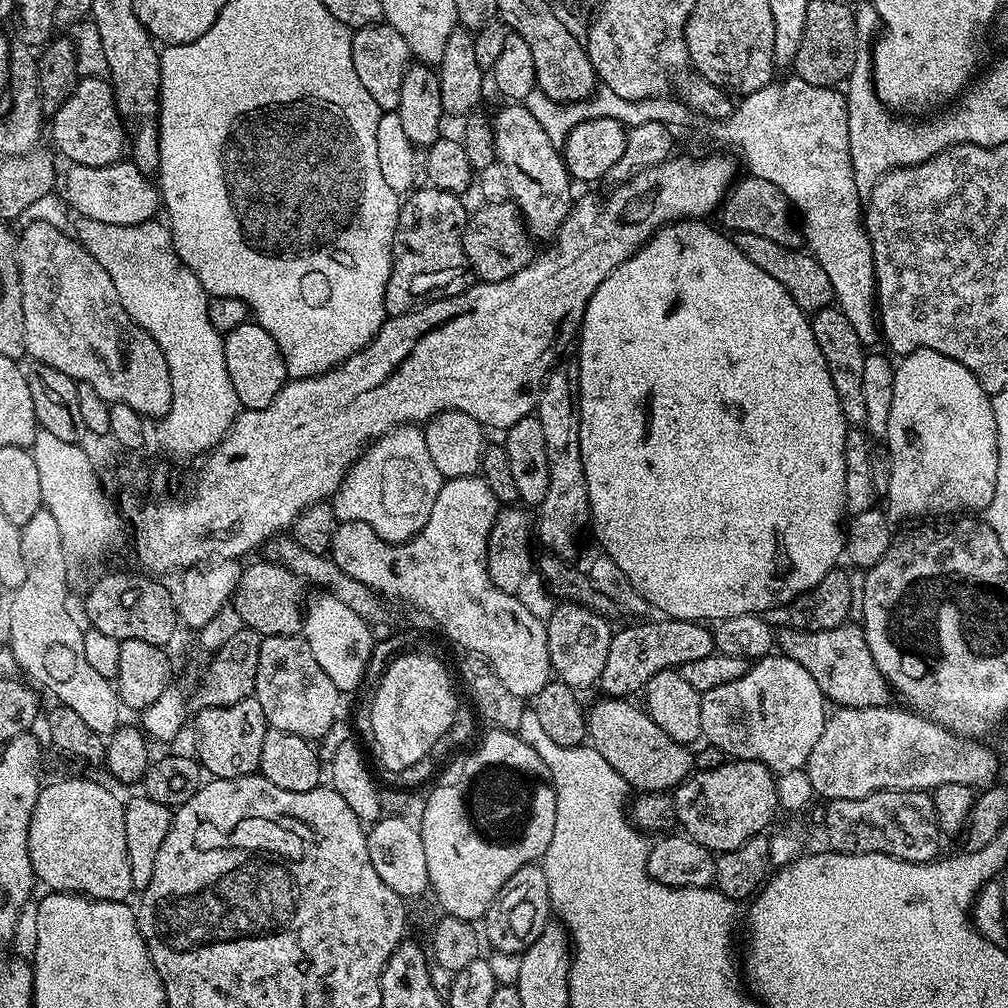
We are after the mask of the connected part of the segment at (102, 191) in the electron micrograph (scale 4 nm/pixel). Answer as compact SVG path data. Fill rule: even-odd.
M117 162L110 166L82 166L73 164L62 176L64 196L77 217L94 222L110 222L110 226L134 226L156 220L162 208L160 189L153 177L138 170L131 162Z

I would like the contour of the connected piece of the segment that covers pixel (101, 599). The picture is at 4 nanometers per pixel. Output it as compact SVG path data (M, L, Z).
M108 572L98 577L84 600L84 612L89 620L87 623L94 630L102 630L102 634L110 634L110 638L115 640L137 640L168 646L178 629L173 589L171 592L151 575L139 575L135 576L132 572Z

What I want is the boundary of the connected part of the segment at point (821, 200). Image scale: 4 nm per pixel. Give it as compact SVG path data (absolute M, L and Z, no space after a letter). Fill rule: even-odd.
M795 74L789 76L789 80L785 84L773 82L767 84L762 90L754 90L750 95L743 97L735 105L733 115L723 121L721 128L724 129L721 130L720 136L724 140L733 140L740 147L741 152L744 154L744 160L748 163L747 171L751 175L757 176L758 178L766 178L766 182L774 182L774 186L778 186L778 190L782 190L782 194L786 194L786 198L792 203L793 209L795 209L799 219L802 221L802 236L806 241L807 251L816 257L816 260L822 266L822 270L826 270L826 278L830 278L835 307L840 308L842 314L846 314L846 319L849 320L850 326L854 326L854 331L858 334L861 342L866 346L872 346L872 344L881 343L882 340L882 333L878 323L878 305L876 302L876 267L874 266L872 243L868 237L867 230L864 228L864 221L862 219L862 197L858 194L858 186L854 182L854 170L850 162L848 102L843 91L837 90L836 88L810 86L810 82L806 82L801 76Z

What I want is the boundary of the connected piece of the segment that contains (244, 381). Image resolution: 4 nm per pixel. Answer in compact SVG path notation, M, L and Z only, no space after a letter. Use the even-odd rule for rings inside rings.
M245 322L227 332L224 336L224 353L226 374L230 374L230 386L234 386L234 394L238 394L241 409L262 410L270 406L290 379L282 350L278 350L278 342L274 342L274 338L270 338L270 334L266 334L266 330L255 322Z

